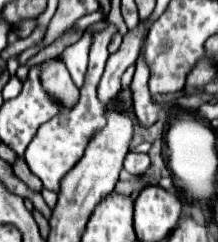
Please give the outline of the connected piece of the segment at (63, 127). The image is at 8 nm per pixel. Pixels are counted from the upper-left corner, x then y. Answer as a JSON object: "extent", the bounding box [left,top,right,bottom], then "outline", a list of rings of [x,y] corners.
{"extent":[24,24,118,192],"outline":[[[110,24],[106,30],[100,30],[94,36],[94,44],[92,44],[92,50],[90,50],[90,62],[88,62],[88,72],[86,72],[86,82],[80,88],[78,102],[70,110],[60,110],[52,120],[42,124],[38,128],[38,134],[34,136],[34,140],[28,144],[26,152],[24,152],[24,160],[26,160],[28,168],[32,170],[32,174],[36,174],[42,180],[46,190],[52,190],[52,192],[60,190],[60,180],[82,158],[82,154],[86,150],[86,144],[94,136],[96,128],[100,130],[102,126],[106,126],[106,104],[102,104],[98,100],[96,88],[98,88],[100,76],[104,72],[104,64],[108,60],[108,44],[110,44],[110,40],[116,32],[118,32],[116,26]]]}

